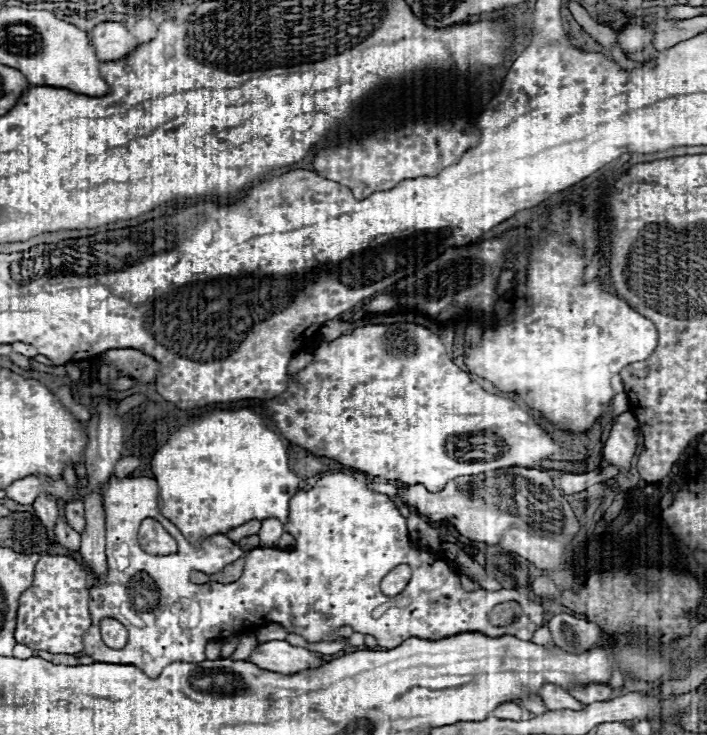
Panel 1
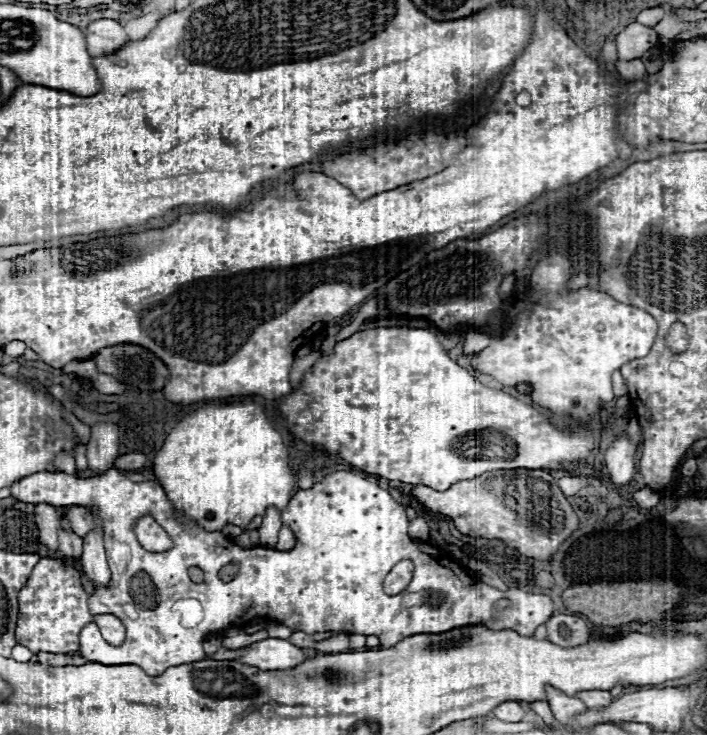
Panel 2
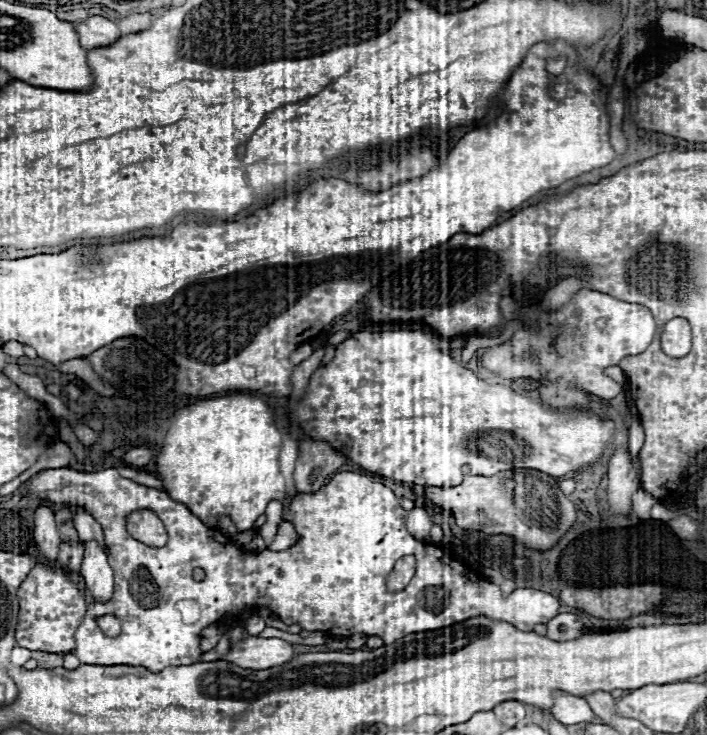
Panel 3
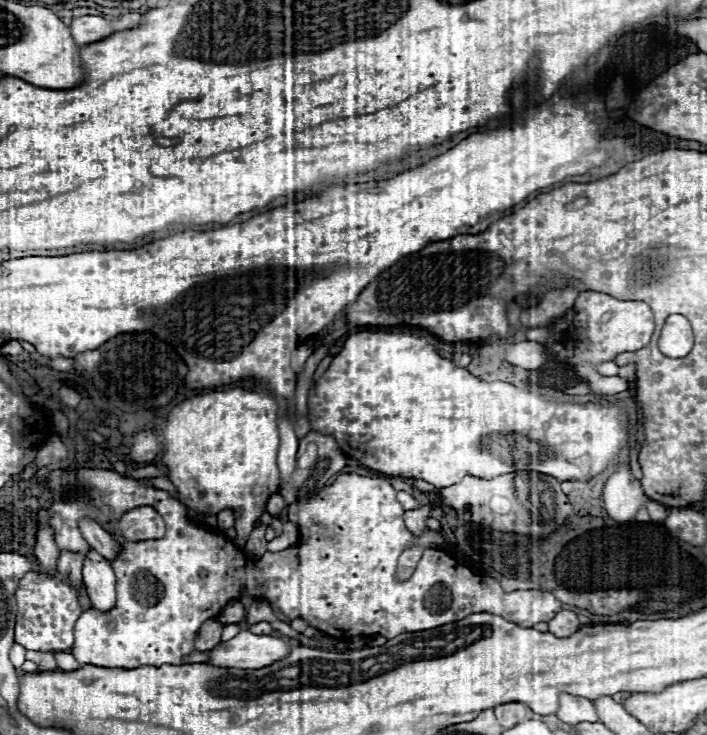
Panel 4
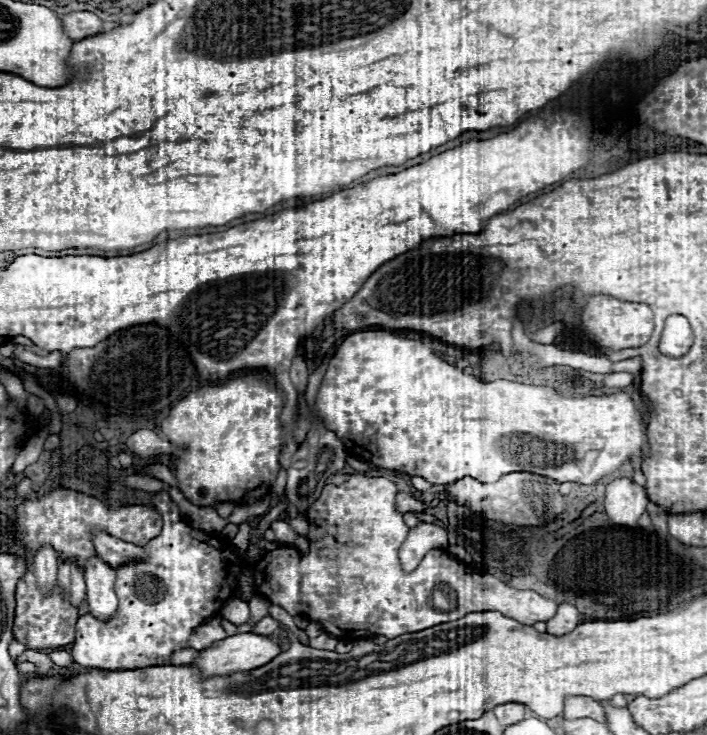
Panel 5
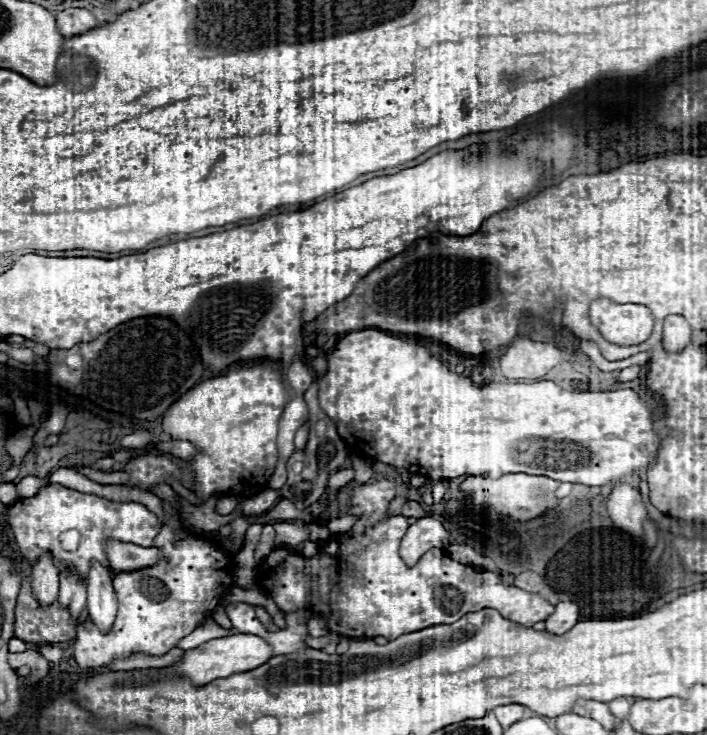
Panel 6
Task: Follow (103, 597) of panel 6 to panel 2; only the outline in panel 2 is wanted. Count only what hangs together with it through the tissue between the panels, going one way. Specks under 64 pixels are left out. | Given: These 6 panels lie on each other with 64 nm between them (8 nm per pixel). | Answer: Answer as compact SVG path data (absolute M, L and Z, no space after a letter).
M86 508L96 522L96 528L84 536L84 552L82 552L82 572L94 582L94 586L108 586L110 582L110 568L104 556L104 532L102 520L94 508Z

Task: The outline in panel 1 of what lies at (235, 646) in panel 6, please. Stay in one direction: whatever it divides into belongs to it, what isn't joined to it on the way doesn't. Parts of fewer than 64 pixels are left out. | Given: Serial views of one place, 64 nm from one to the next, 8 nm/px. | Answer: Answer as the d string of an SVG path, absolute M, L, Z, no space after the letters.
M272 640L256 646L248 662L262 666L262 670L274 670L278 674L298 674L298 670L314 670L314 666L322 666L328 662L326 658L310 652L308 648L292 646L284 640Z

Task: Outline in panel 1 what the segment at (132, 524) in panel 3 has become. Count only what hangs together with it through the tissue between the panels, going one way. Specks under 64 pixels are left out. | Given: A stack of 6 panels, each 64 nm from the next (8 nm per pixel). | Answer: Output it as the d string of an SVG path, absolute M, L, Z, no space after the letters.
M146 518L142 522L138 540L140 540L142 550L146 550L148 554L174 554L174 550L176 550L174 538L162 528L160 522L156 522L152 518Z

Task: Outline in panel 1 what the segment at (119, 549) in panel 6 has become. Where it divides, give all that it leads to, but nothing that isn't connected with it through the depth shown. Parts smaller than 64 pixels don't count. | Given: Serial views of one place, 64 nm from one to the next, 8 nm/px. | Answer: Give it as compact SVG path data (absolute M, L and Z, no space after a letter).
M70 500L68 506L64 506L64 510L66 510L68 524L74 530L82 532L84 530L84 506L82 506L82 500Z

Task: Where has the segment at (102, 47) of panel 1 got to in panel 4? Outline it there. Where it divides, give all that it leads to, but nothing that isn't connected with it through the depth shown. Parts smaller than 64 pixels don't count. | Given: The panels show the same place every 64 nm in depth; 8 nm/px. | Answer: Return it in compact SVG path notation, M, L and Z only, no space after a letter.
M80 16L70 20L70 30L78 46L86 46L86 42L100 42L102 38L110 38L116 30L102 16Z

